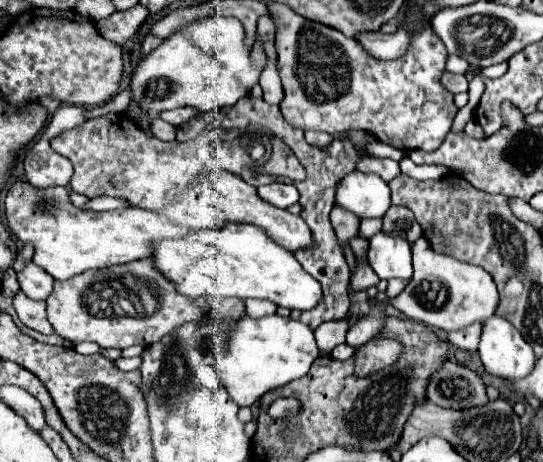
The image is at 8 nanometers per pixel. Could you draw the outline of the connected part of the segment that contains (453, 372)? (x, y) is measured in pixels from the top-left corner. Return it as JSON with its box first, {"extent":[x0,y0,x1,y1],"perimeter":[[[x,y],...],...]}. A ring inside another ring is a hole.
{"extent":[427,360,487,408],"perimeter":[[[445,360],[427,384],[427,400],[441,408],[471,408],[487,404],[481,376],[465,364]]]}

